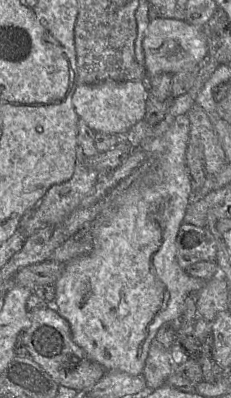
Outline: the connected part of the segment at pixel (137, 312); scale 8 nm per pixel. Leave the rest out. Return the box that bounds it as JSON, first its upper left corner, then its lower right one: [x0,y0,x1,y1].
[48,114,207,376]

